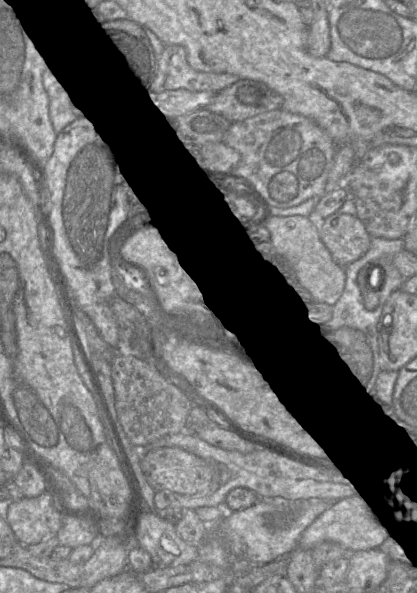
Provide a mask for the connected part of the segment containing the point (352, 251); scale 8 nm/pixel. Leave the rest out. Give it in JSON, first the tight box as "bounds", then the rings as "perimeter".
{"bounds":[319,212,371,267],"perimeter":[[[341,212],[323,218],[319,235],[333,260],[342,267],[362,257],[371,245],[363,222],[357,216]]]}

